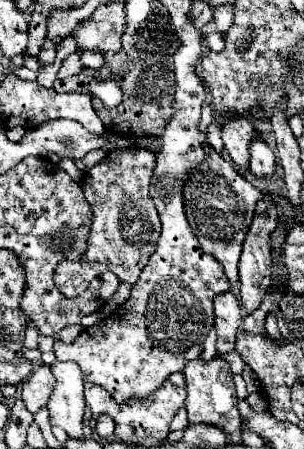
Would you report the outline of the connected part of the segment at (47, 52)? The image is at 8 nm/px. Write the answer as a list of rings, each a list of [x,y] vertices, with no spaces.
[[[45,40],[45,44],[41,46],[39,60],[41,60],[43,64],[53,64],[53,60],[55,60],[55,44],[53,44],[51,40]]]

